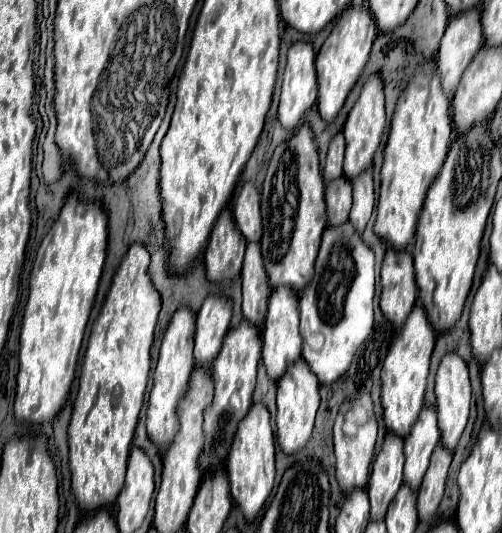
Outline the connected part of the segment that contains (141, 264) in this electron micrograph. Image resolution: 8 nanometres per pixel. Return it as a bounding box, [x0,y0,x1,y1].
[69,243,161,513]

